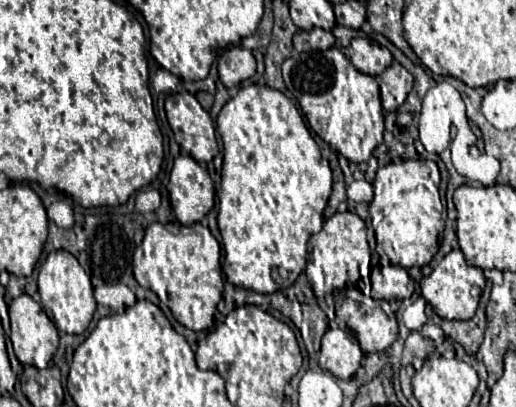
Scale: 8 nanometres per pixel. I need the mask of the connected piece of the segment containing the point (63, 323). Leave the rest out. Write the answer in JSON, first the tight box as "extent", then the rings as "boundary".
{"extent":[38,250,96,334],"boundary":[[[54,250],[48,254],[46,262],[40,266],[38,274],[38,294],[42,298],[44,312],[56,324],[58,330],[66,334],[82,334],[96,310],[96,300],[90,284],[90,276],[78,264],[76,256],[68,250]]]}

